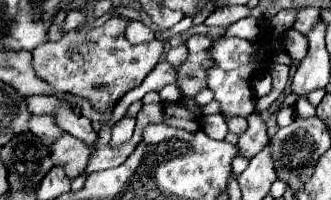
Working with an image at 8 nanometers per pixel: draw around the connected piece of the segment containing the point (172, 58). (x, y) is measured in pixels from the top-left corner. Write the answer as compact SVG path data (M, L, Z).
M179 43L179 45L175 45L175 47L171 47L167 53L165 53L165 61L169 61L175 69L177 67L181 67L183 63L185 63L185 59L187 59L187 45L185 43Z

